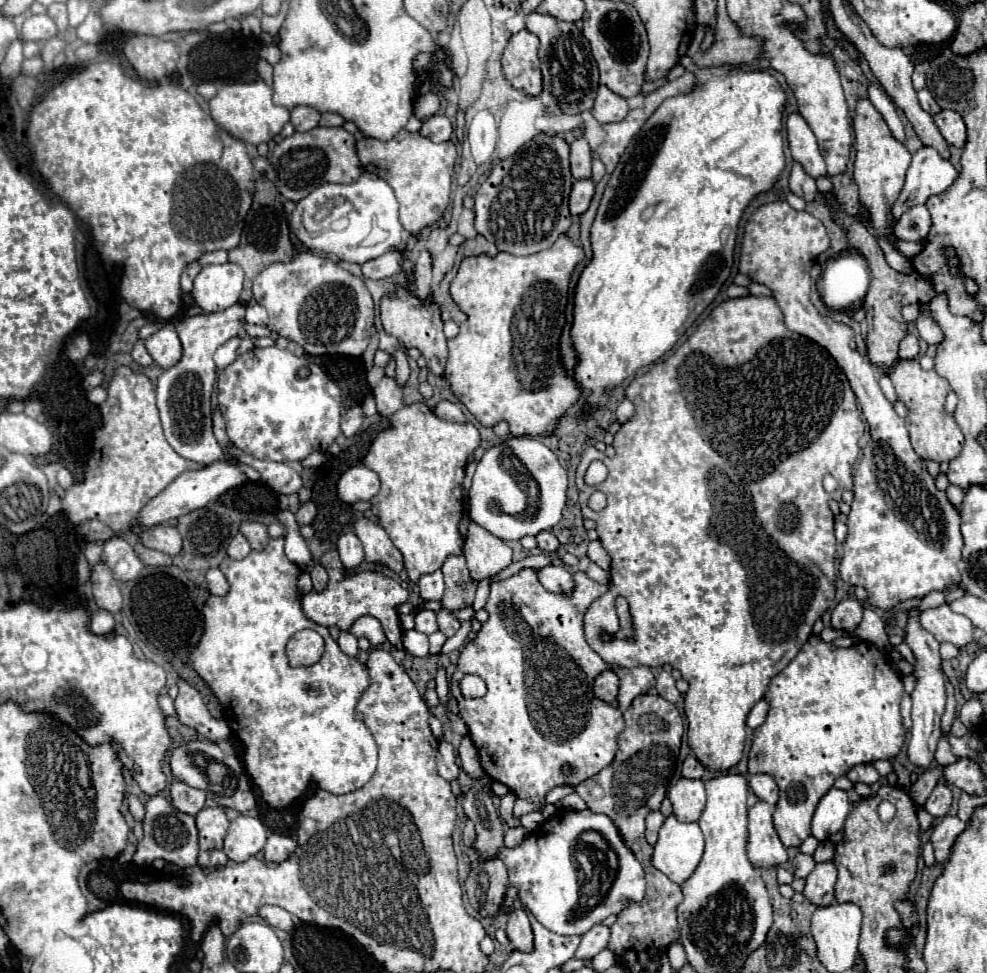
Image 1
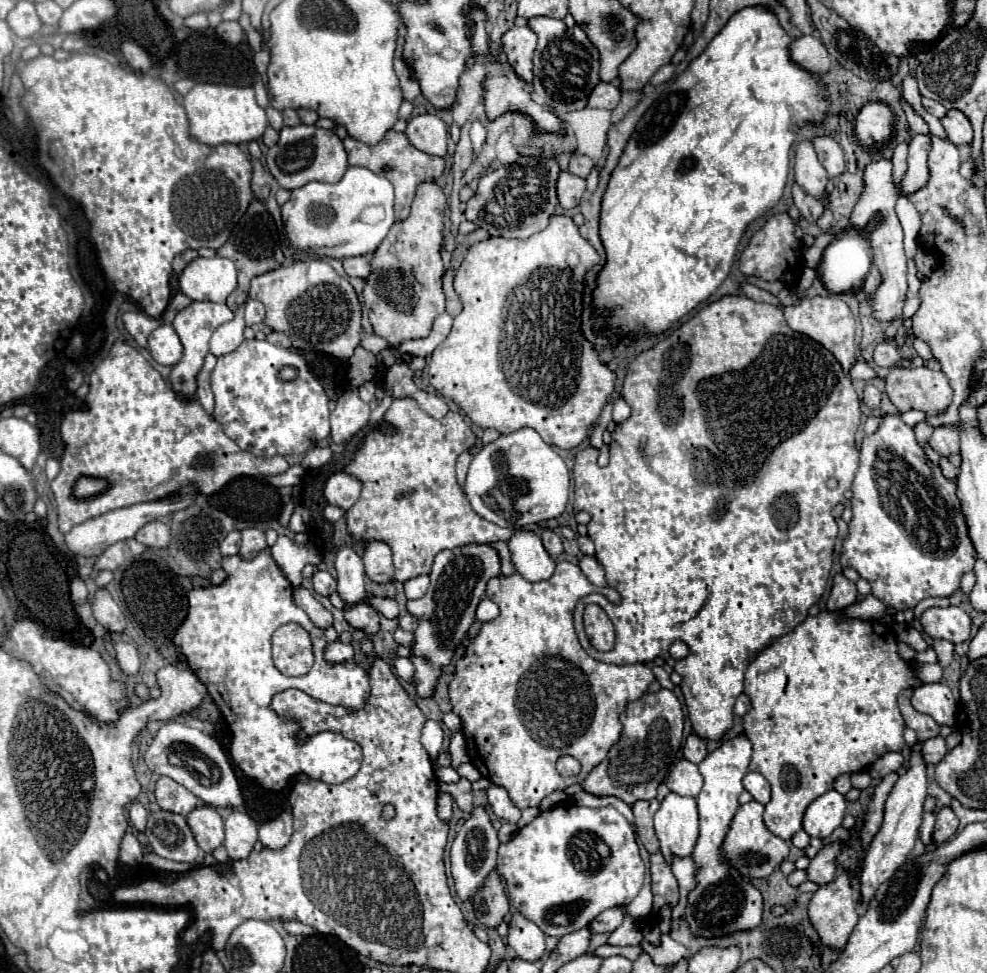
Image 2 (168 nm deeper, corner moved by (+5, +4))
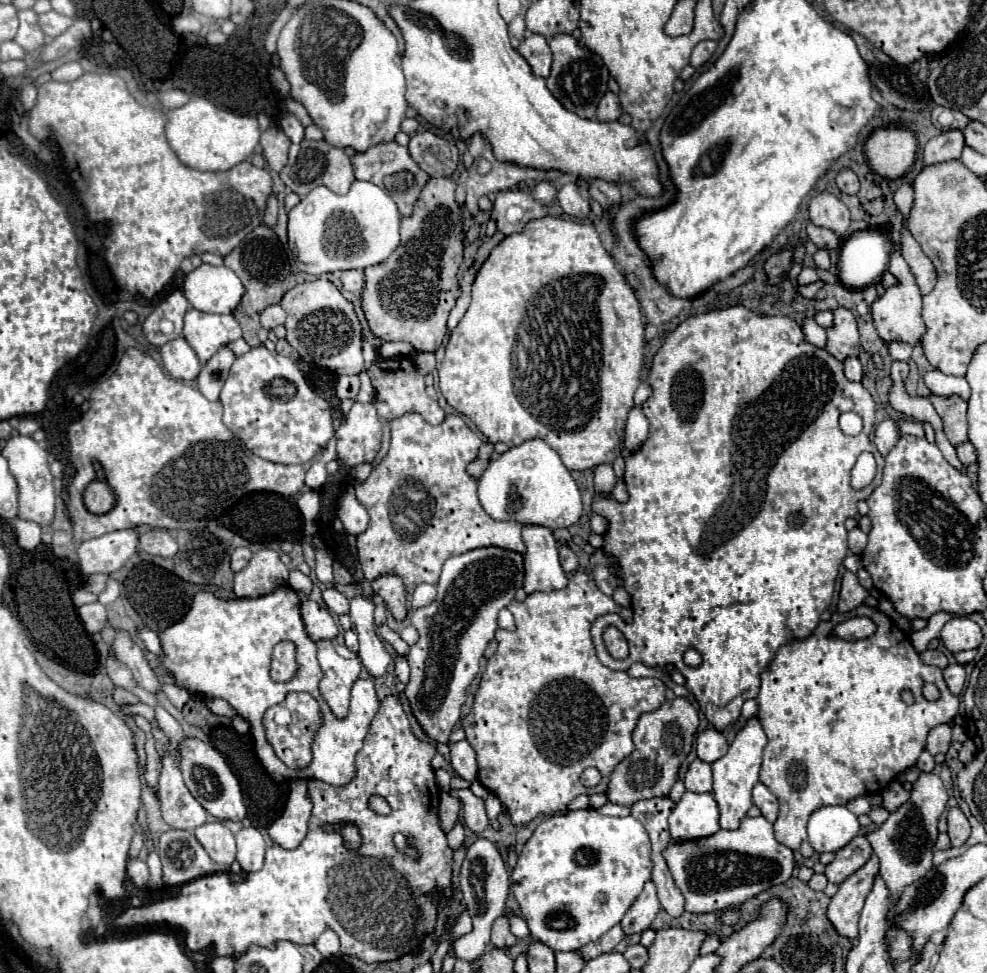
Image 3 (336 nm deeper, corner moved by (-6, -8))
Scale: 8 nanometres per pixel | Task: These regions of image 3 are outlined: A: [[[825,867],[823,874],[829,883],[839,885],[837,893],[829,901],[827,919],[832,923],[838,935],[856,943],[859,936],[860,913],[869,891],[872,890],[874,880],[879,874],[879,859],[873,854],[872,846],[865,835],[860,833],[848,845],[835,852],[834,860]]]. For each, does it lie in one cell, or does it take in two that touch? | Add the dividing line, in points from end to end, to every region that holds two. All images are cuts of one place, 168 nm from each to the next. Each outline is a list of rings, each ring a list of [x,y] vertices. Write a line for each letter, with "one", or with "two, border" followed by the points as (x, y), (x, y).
A: two, border (873, 854), (856, 870), (839, 886)

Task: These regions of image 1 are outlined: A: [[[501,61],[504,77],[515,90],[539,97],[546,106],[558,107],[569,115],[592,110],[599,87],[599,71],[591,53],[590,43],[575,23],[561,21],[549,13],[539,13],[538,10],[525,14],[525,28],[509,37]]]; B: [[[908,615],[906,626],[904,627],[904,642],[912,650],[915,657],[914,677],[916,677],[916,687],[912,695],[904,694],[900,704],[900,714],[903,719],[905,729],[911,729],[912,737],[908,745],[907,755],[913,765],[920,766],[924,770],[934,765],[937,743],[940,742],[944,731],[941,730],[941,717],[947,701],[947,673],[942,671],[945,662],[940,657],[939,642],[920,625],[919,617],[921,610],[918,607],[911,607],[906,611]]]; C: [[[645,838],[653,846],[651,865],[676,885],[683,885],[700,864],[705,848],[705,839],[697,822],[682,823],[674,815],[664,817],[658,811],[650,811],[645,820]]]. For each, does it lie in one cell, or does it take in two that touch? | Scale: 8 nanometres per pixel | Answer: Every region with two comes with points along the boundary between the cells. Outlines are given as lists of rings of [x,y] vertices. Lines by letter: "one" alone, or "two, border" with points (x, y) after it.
A: two, border (524, 28), (539, 41), (537, 57), (542, 78), (539, 96)
B: two, border (909, 695), (910, 712), (911, 728)
C: two, border (665, 818), (659, 828), (654, 845)

